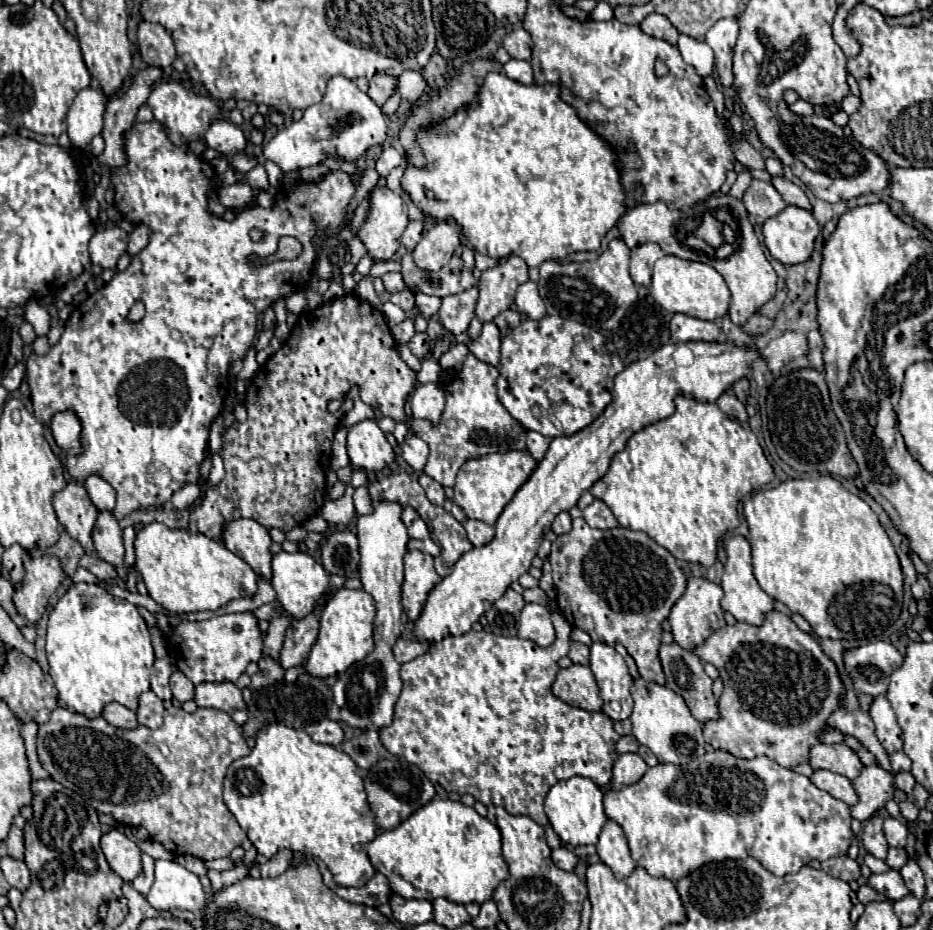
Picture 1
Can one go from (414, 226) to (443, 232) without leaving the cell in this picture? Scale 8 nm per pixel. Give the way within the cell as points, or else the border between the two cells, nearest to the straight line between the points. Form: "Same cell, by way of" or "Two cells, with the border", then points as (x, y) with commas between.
Two cells, with the border (411, 252), (414, 251), (416, 244), (418, 244), (418, 242), (422, 240), (430, 225)

